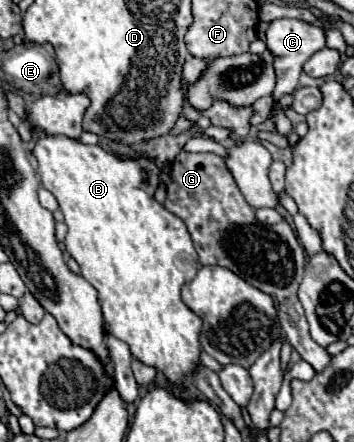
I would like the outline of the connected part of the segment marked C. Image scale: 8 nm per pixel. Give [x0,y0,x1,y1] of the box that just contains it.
[265,18,325,100]

